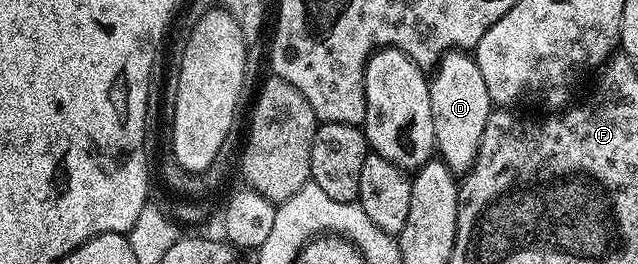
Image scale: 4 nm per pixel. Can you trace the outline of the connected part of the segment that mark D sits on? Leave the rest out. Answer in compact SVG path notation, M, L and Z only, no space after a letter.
M454 49L446 51L444 57L438 61L428 82L436 154L442 163L453 170L454 175L464 177L473 168L483 139L483 125L487 125L491 110L483 73L479 73L476 58L468 50Z

